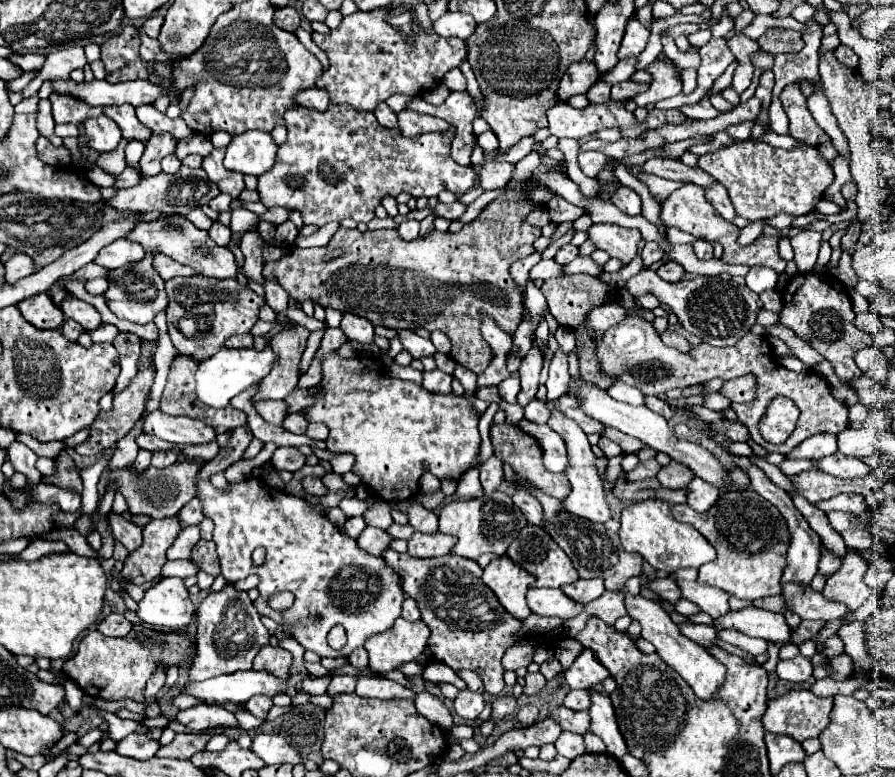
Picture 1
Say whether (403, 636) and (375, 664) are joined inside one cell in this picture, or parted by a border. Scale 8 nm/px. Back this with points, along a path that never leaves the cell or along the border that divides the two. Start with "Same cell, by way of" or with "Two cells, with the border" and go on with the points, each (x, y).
Same cell, by way of (387, 653)

